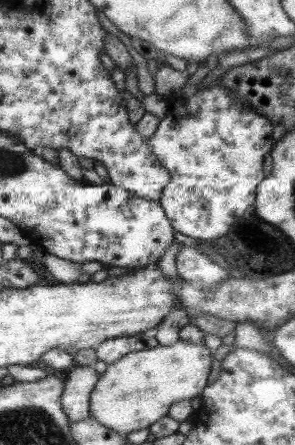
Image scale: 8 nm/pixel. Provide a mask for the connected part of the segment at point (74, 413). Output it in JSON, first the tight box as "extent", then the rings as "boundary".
{"extent":[60,364,99,423],"boundary":[[[74,364],[65,376],[60,399],[62,412],[69,423],[77,423],[90,416],[88,397],[99,375],[94,369]]]}

